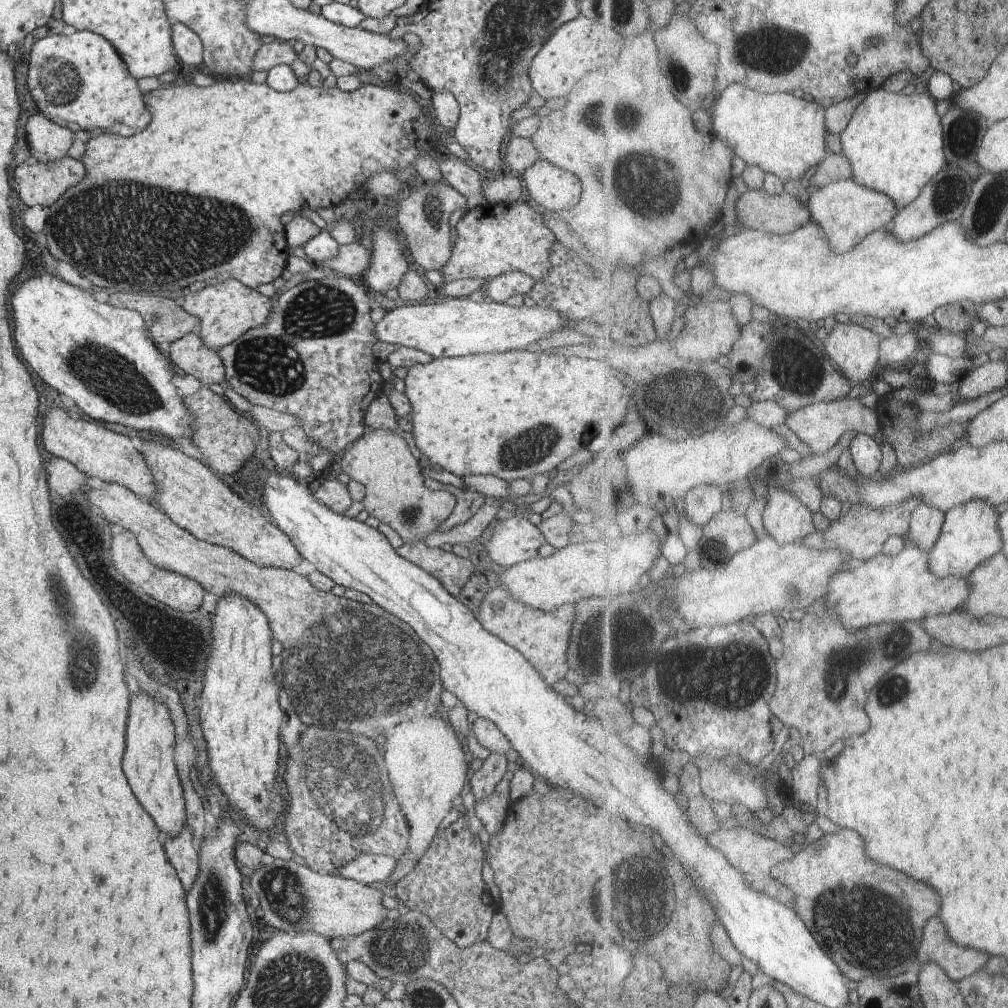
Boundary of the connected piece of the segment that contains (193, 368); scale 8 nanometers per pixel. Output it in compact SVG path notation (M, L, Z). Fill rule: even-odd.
M198 332L186 334L170 344L168 353L172 364L198 378L204 385L220 385L225 381L225 369L217 350L207 348Z

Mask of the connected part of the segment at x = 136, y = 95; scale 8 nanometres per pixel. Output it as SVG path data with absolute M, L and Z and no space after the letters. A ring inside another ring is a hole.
M77 31L72 36L54 34L38 40L30 52L30 78L28 84L34 88L30 90L32 98L45 118L59 126L68 128L73 134L79 131L92 131L99 129L101 132L114 133L122 137L130 137L146 129L150 123L151 115L144 105L143 94L128 71L127 65L117 54L117 51L98 34L91 31ZM36 64L42 72L48 72L46 82L36 80Z

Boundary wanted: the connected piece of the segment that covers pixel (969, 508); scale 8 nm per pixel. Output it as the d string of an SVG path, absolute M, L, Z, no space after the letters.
M983 499L972 500L947 514L947 522L936 549L931 557L931 570L941 578L970 577L988 560L1005 550L1003 531L996 506Z

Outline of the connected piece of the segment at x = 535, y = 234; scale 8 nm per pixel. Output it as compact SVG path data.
M527 203L491 204L469 209L460 220L456 230L450 257L440 270L445 281L457 279L476 279L488 282L498 276L517 271L530 276L535 283L544 281L552 269L550 254L553 252L556 237L545 226L540 212Z

